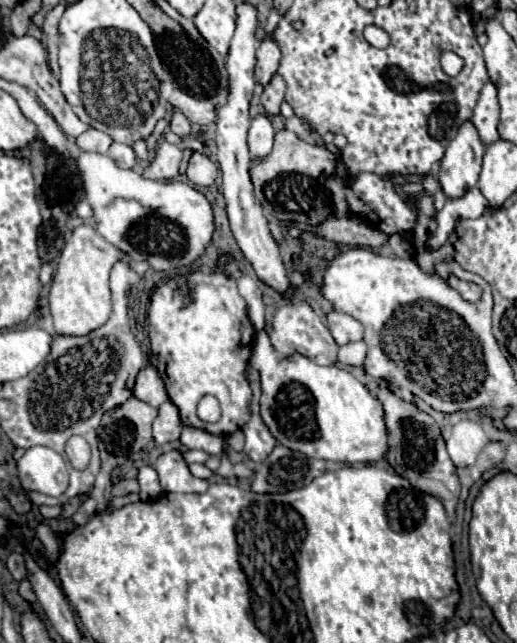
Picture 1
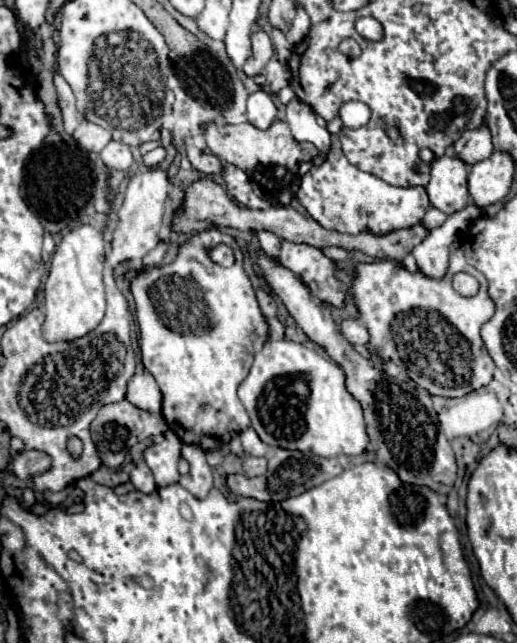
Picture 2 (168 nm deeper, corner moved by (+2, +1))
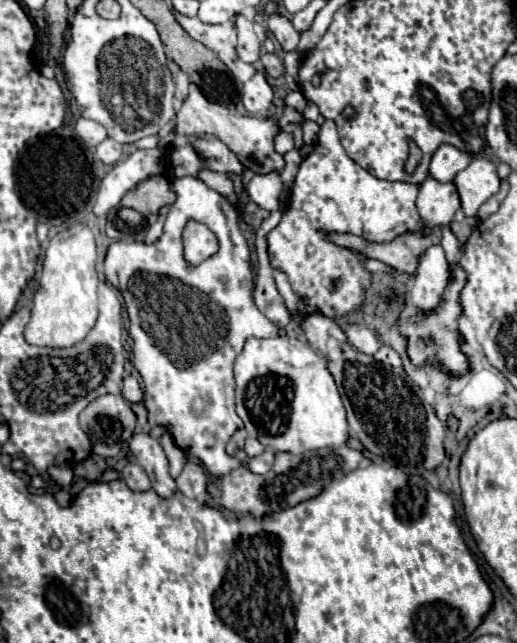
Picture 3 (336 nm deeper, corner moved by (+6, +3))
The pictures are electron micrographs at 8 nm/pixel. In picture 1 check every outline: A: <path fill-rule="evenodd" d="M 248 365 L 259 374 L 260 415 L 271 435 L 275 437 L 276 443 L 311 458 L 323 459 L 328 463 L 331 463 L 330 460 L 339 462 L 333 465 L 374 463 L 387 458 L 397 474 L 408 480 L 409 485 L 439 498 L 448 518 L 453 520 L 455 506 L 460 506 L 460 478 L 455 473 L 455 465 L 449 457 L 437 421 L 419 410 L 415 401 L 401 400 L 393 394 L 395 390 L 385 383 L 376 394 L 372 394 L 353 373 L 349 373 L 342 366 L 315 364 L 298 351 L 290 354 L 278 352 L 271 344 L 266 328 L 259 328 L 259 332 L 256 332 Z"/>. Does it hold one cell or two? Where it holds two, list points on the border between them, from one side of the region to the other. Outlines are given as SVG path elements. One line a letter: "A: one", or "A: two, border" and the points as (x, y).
A: two, border (375, 394), (382, 405), (386, 430), (387, 457)

